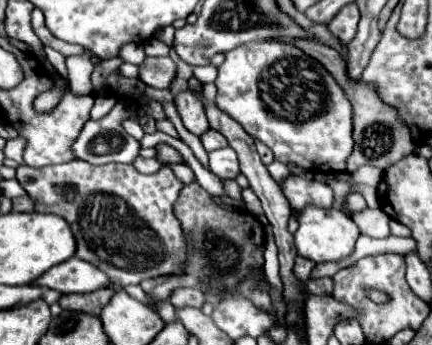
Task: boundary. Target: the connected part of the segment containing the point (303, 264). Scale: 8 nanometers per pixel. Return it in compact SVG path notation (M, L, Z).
M297 257L295 259L295 267L293 267L293 273L295 273L295 277L297 279L309 279L309 273L311 273L311 269L315 267L315 263L311 263L309 259L303 259L303 257Z

